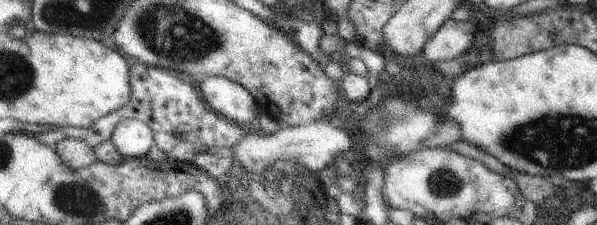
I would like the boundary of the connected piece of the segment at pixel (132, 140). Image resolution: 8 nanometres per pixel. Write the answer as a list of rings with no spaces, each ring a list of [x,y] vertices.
[[[123,119],[110,137],[115,149],[127,158],[147,156],[147,151],[154,145],[154,131],[144,121]]]

